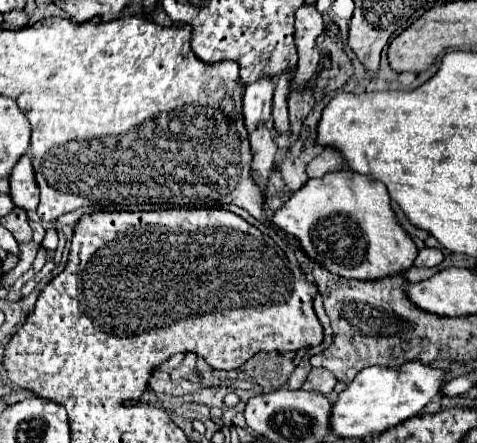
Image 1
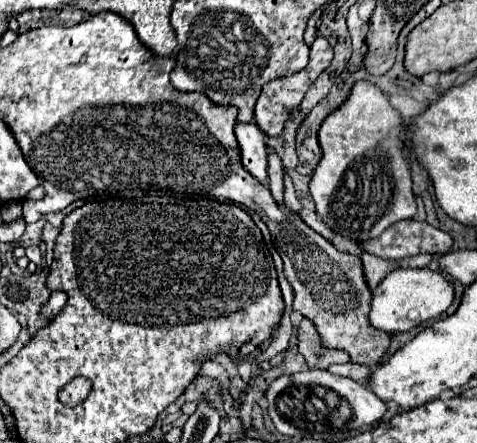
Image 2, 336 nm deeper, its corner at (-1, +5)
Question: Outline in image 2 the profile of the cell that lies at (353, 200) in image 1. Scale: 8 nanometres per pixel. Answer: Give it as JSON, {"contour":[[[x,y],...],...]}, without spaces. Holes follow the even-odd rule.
{"contour":[[[357,81],[349,99],[333,111],[327,121],[323,121],[319,129],[319,145],[323,149],[323,157],[311,177],[309,193],[315,201],[315,211],[319,219],[339,235],[365,243],[369,239],[379,237],[387,227],[401,219],[411,219],[417,211],[415,197],[411,191],[411,175],[409,165],[405,161],[407,149],[401,137],[405,135],[405,125],[401,115],[389,105],[389,97],[367,81]]]}

